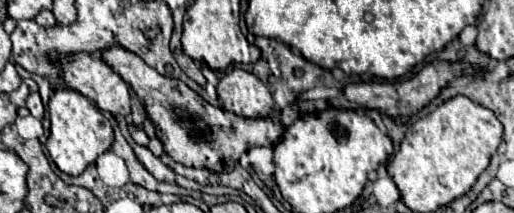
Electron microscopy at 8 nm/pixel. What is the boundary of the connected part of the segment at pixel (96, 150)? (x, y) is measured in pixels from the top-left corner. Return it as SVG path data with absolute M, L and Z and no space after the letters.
M55 90L49 100L51 132L47 138L47 152L57 168L65 174L79 176L89 164L93 164L113 144L113 128L101 110L83 94L75 90Z

